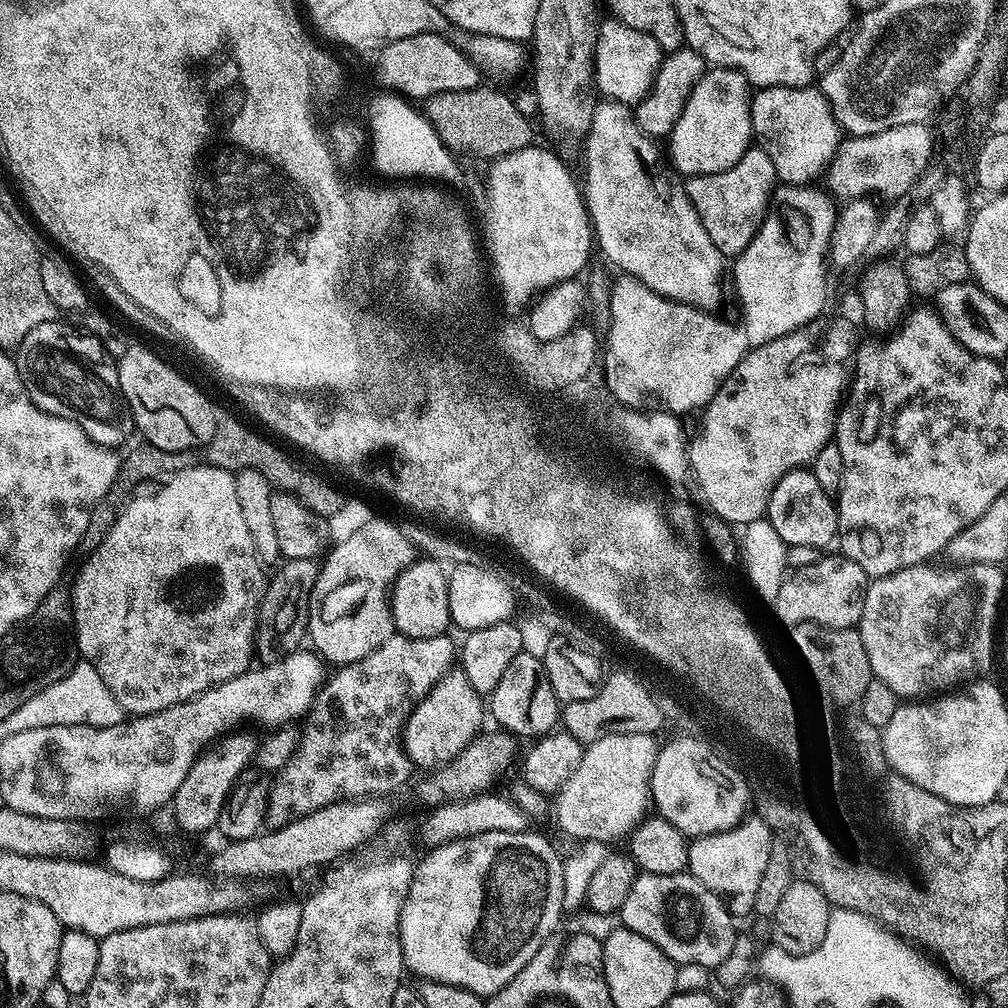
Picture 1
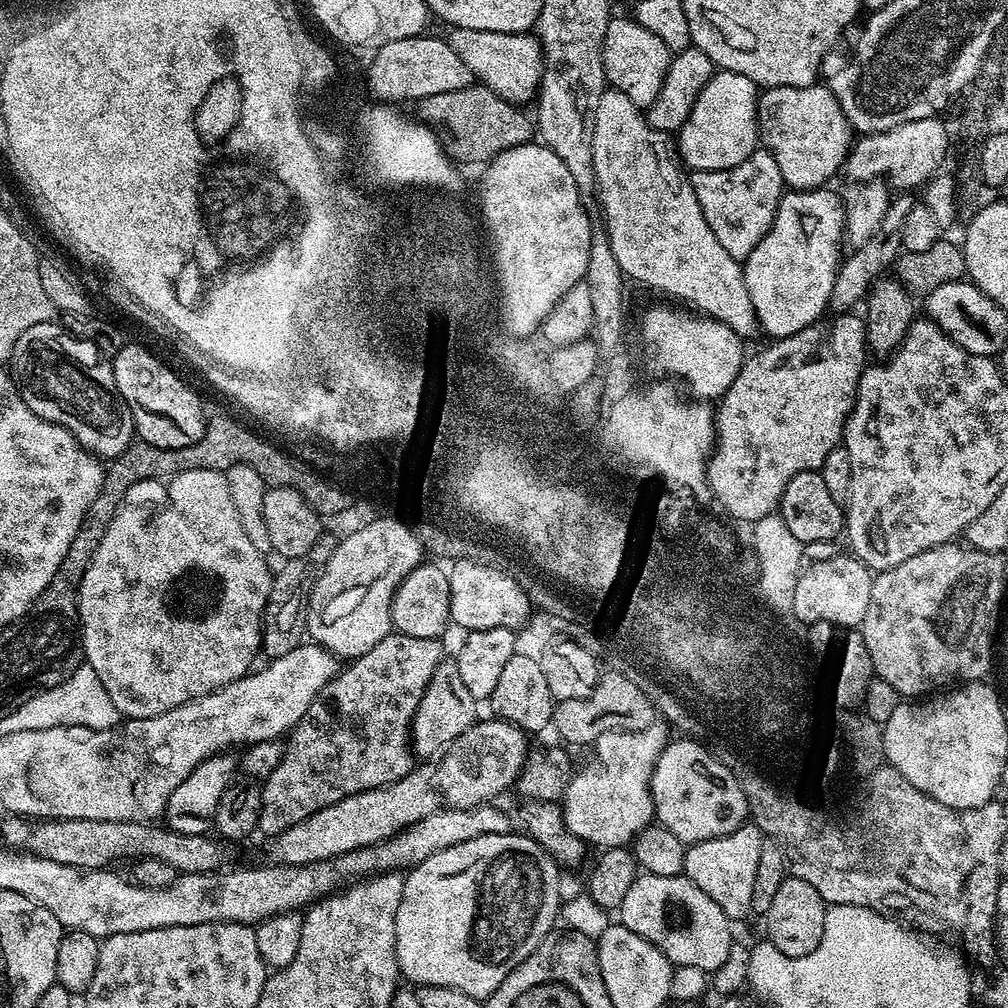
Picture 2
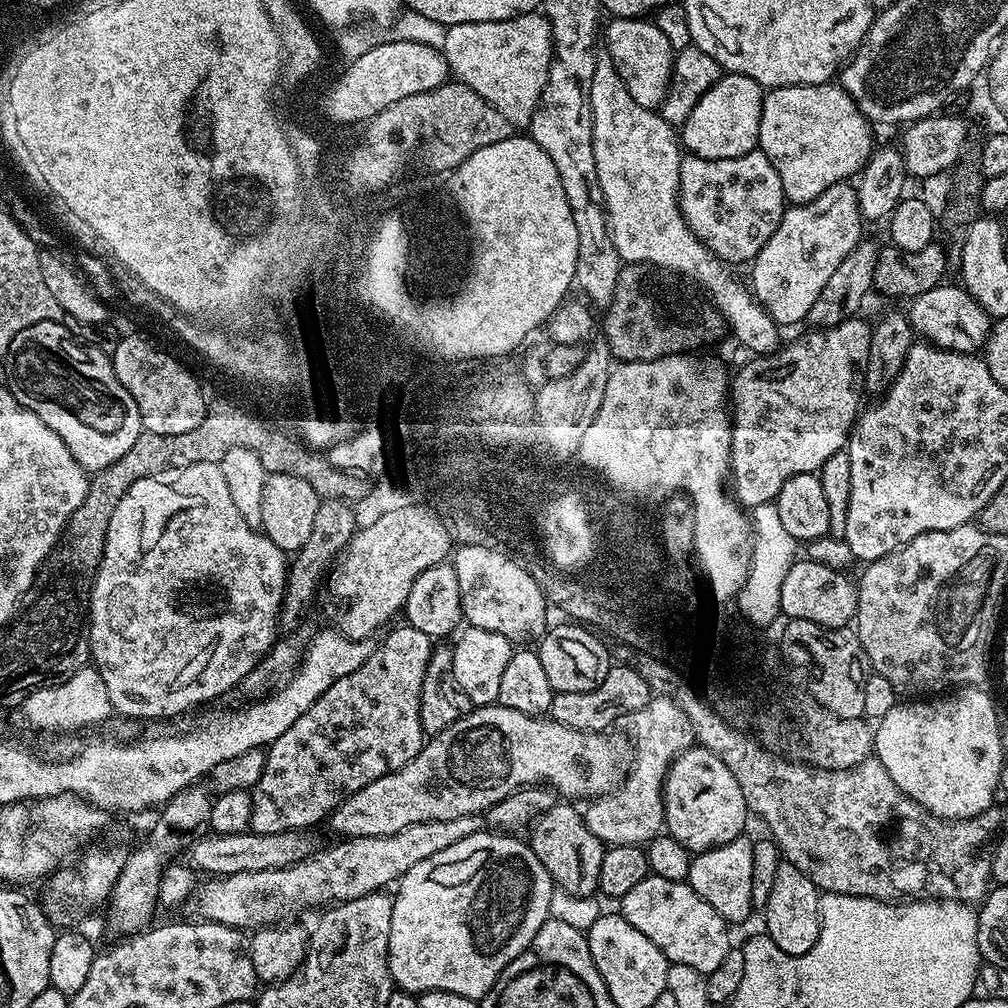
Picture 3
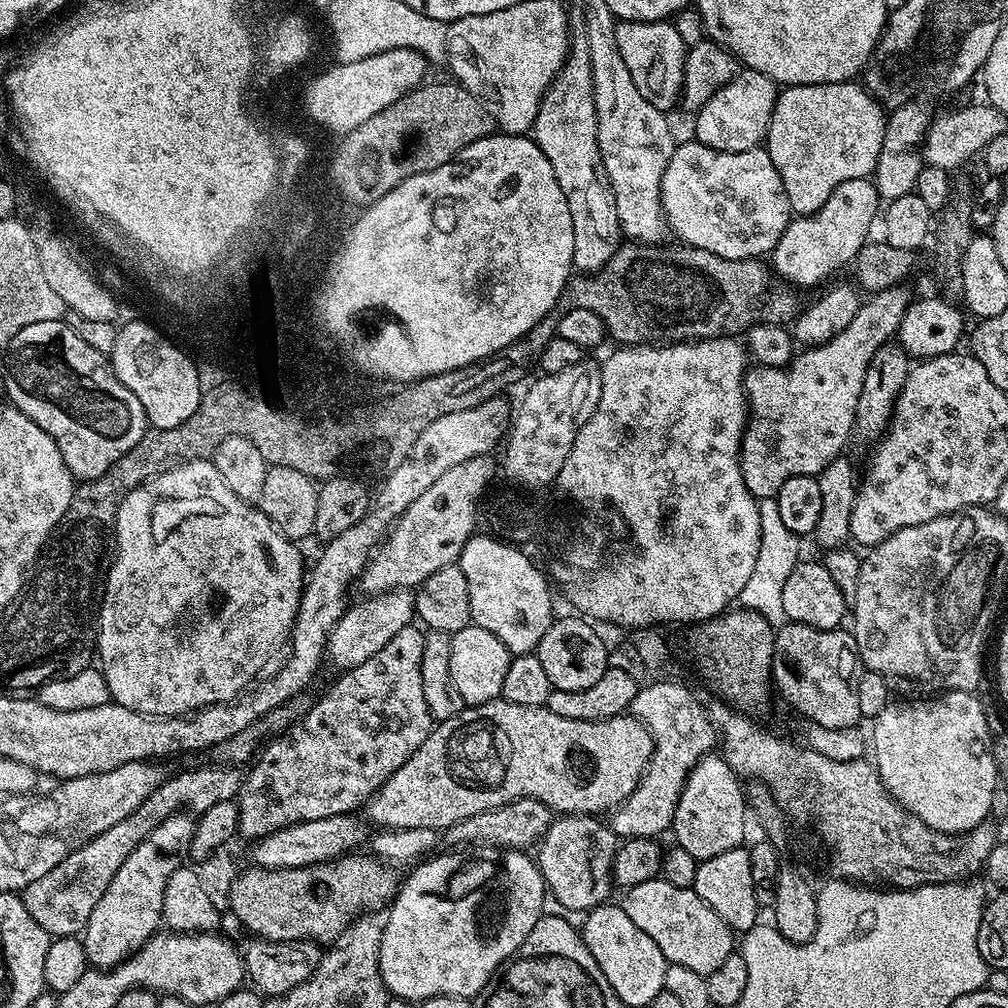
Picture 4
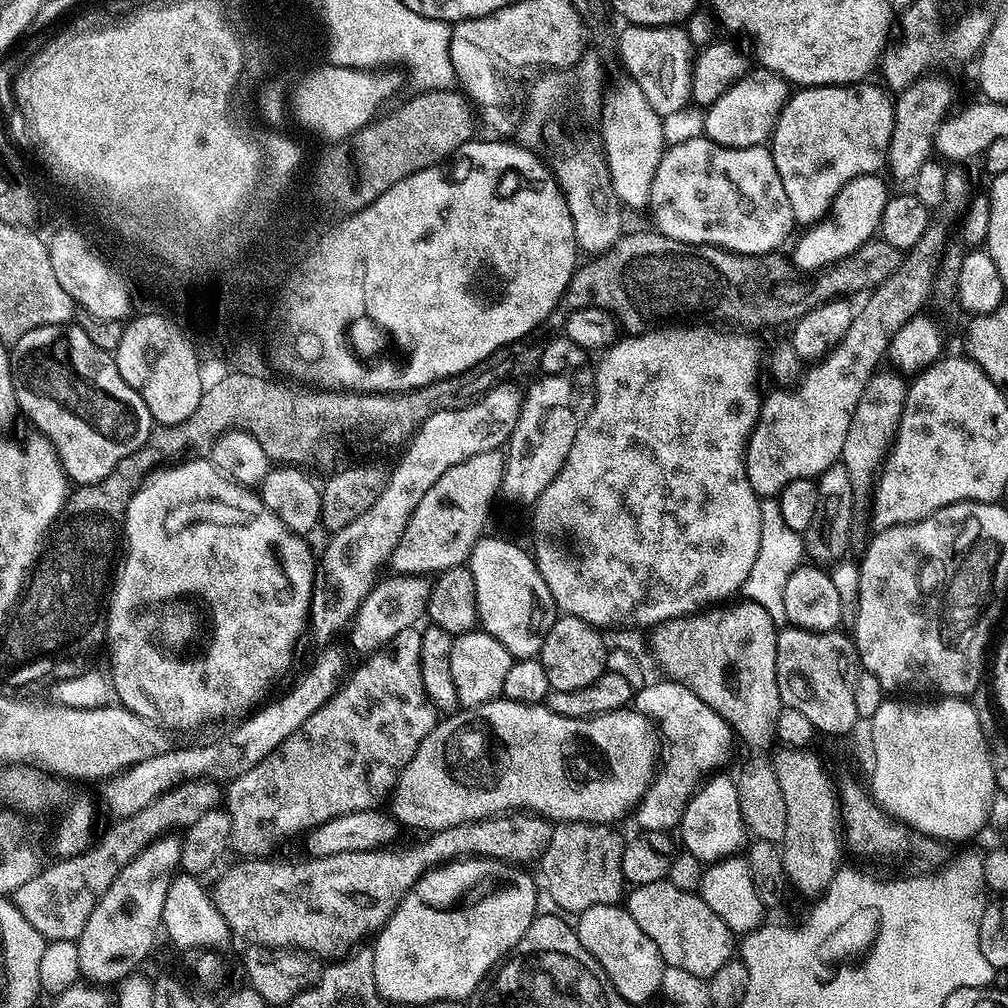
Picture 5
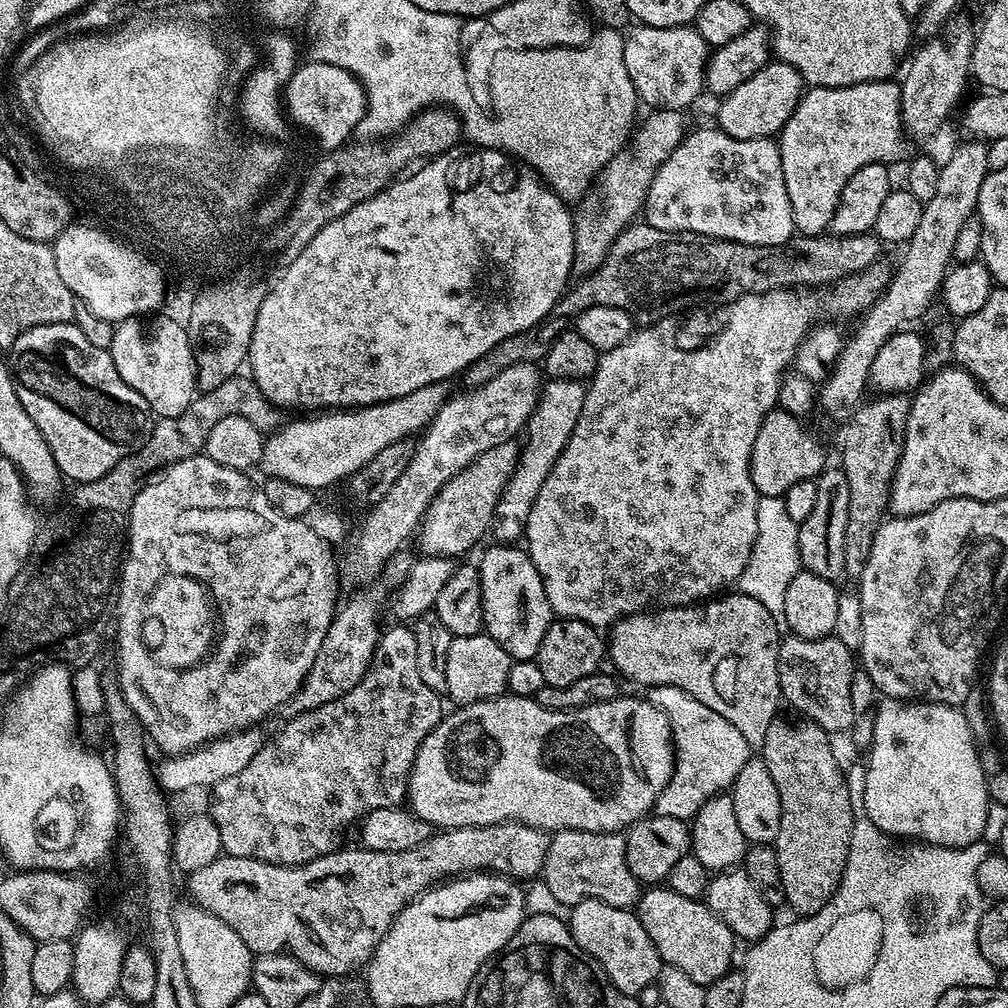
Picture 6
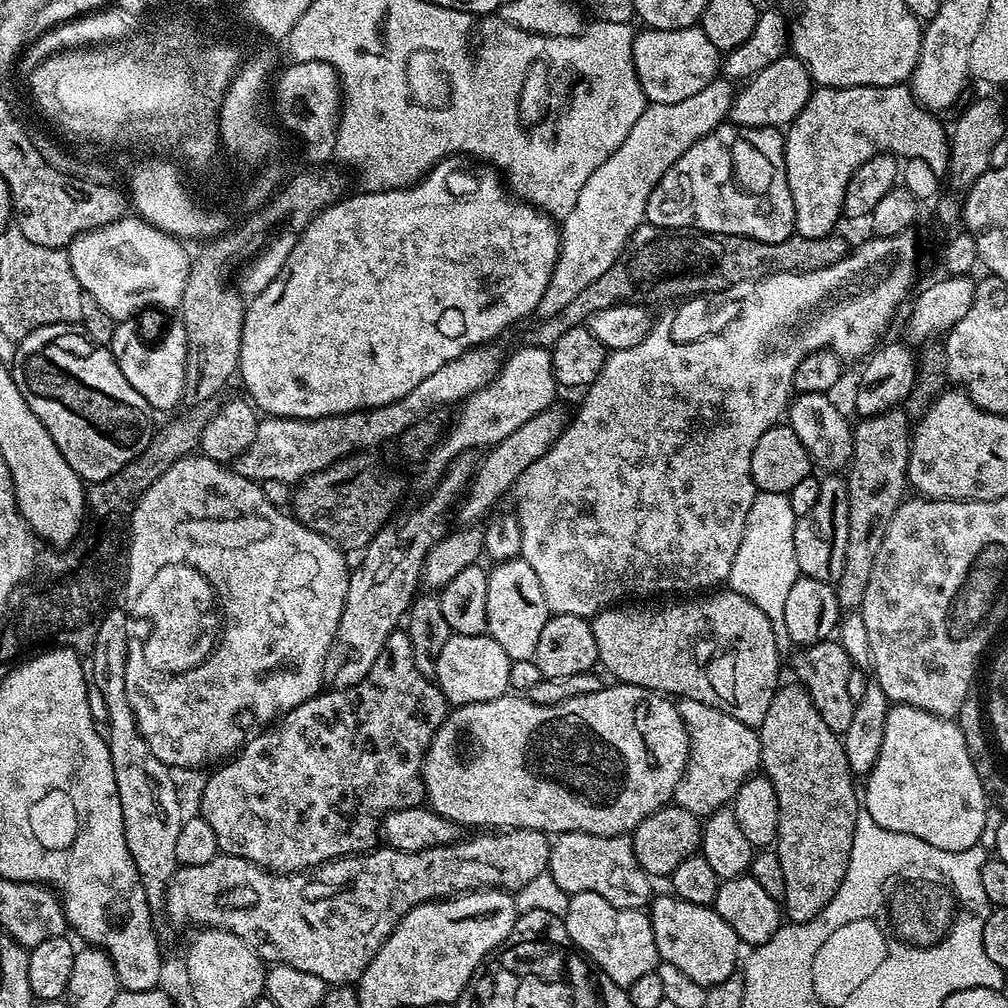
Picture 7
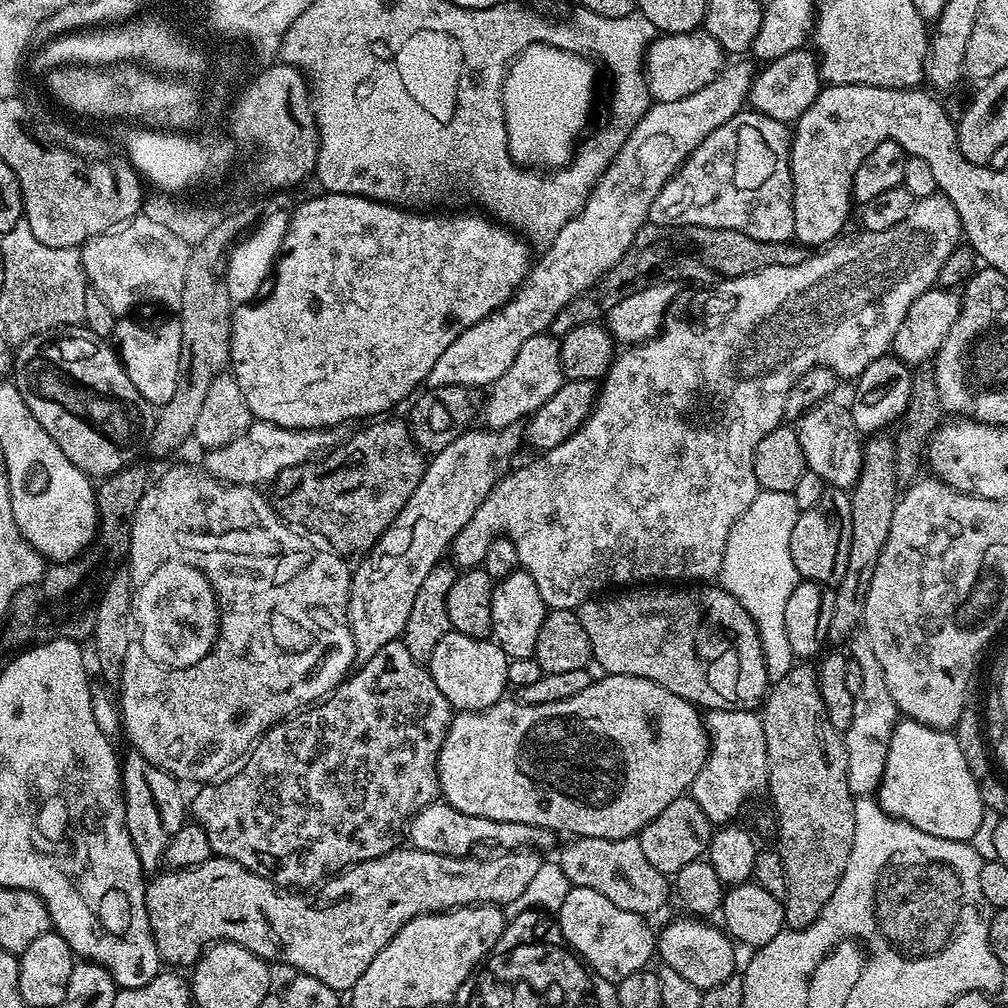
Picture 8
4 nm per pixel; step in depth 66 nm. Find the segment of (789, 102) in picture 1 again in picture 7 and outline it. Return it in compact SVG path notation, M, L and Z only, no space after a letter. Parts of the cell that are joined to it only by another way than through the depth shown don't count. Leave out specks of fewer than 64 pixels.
M907 83L895 84L894 86L886 86L885 88L875 88L874 86L862 86L861 88L822 88L817 87L812 93L812 97L806 102L804 109L798 114L798 118L787 125L786 135L784 136L784 157L786 158L786 178L790 186L790 198L794 198L794 222L796 223L795 235L802 238L822 238L823 236L833 235L837 231L836 223L842 220L844 216L844 199L846 198L846 186L850 182L850 178L854 174L854 170L858 170L858 166L862 166L862 162L866 162L870 158L874 158L880 152L899 153L900 144L916 144L914 155L922 158L922 162L927 162L930 168L934 170L934 174L943 177L948 170L948 158L950 155L950 136L940 125L941 117L928 111L927 108L921 108L920 103L912 95L912 89Z

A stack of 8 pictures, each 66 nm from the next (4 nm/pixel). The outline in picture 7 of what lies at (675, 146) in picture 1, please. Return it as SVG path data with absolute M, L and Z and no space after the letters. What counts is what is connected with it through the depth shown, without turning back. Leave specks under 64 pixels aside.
M791 54L778 58L778 62L770 62L766 70L752 77L741 88L744 89L735 93L730 113L731 123L739 124L741 128L783 129L798 118L814 91L807 64Z

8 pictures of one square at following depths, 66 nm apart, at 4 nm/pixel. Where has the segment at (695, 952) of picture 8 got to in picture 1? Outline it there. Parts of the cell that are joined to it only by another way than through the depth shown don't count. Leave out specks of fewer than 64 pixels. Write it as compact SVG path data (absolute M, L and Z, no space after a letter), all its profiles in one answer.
M687 871L674 874L640 874L630 886L618 913L619 923L658 946L677 966L697 964L714 970L730 954L738 935L728 905Z

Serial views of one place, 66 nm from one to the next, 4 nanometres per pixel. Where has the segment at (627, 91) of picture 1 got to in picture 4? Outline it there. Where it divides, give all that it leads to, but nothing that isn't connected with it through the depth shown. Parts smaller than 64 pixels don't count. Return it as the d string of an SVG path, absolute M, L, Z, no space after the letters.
M625 20L617 23L618 54L638 86L638 94L650 102L650 106L661 110L676 108L680 98L680 87L684 77L686 46L676 30L675 23L668 20Z

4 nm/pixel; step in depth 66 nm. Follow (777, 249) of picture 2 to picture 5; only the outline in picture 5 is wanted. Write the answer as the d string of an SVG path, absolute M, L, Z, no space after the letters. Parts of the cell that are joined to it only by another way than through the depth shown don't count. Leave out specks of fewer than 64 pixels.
M873 174L850 178L832 203L832 210L816 224L807 229L808 232L796 244L796 249L790 252L790 259L797 268L808 274L815 274L827 264L849 256L858 250L867 240L873 239L880 231L882 210L886 210L886 202L890 195L888 184L883 175Z

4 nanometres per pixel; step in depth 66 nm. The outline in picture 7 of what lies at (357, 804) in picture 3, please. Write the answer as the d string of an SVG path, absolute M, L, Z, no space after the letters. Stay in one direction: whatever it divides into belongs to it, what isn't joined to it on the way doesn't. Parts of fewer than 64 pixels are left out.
M612 682L594 694L582 694L554 706L535 704L520 694L505 694L490 702L461 704L449 711L442 726L434 734L428 753L424 755L424 794L432 811L454 821L457 826L473 824L476 830L529 828L549 834L585 832L592 835L627 836L646 818L650 818L650 814L665 807L675 797L678 782L688 765L689 747L688 731L684 719L680 717L679 707L669 697L642 686Z

